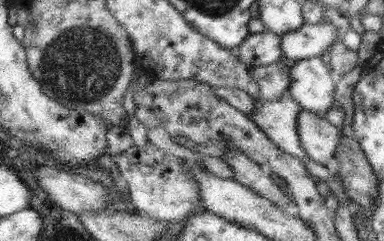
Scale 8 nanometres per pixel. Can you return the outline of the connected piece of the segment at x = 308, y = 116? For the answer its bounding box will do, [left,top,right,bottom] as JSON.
[297,108,344,167]

